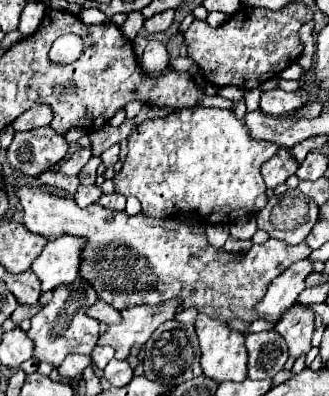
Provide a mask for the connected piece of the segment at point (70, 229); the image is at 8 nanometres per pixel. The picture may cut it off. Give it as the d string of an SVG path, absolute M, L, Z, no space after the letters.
M33 186L17 188L17 196L23 204L23 214L25 214L23 224L29 232L41 234L45 238L57 238L59 234L87 238L87 246L81 256L83 262L81 262L79 274L83 278L87 278L87 282L91 282L91 286L95 286L99 300L111 304L117 310L125 310L127 306L139 306L139 304L159 306L167 300L179 298L181 304L179 304L177 312L193 306L201 314L207 314L213 320L241 318L241 320L253 322L253 320L257 320L253 306L263 298L271 280L277 278L279 274L283 274L297 260L303 260L311 254L311 248L307 246L307 242L291 246L291 244L285 244L285 242L273 240L273 238L269 238L265 244L253 244L253 248L247 254L229 254L223 248L215 250L213 246L207 244L205 228L199 222L187 224L177 218L167 218L167 220L149 218L141 212L135 216L129 216L127 212L107 210L99 204L79 208L69 198L57 198L53 194L43 192L41 188L33 188Z

